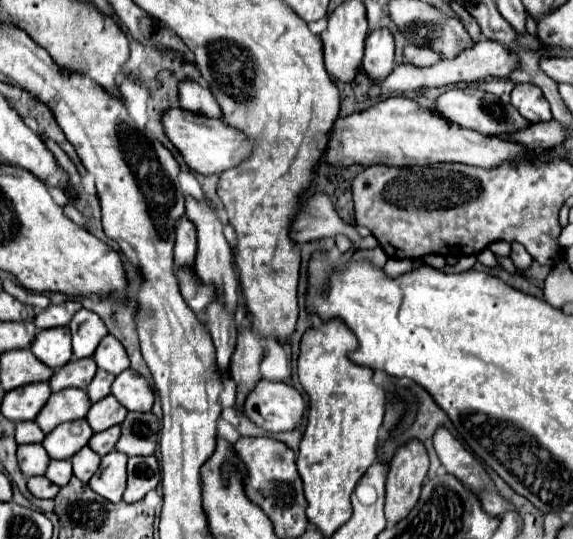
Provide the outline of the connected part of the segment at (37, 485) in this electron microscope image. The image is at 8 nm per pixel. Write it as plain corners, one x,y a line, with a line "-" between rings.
39,475
39,477
29,477
27,479
27,489
39,497
39,499
53,499
57,495
57,485
53,485
47,477

